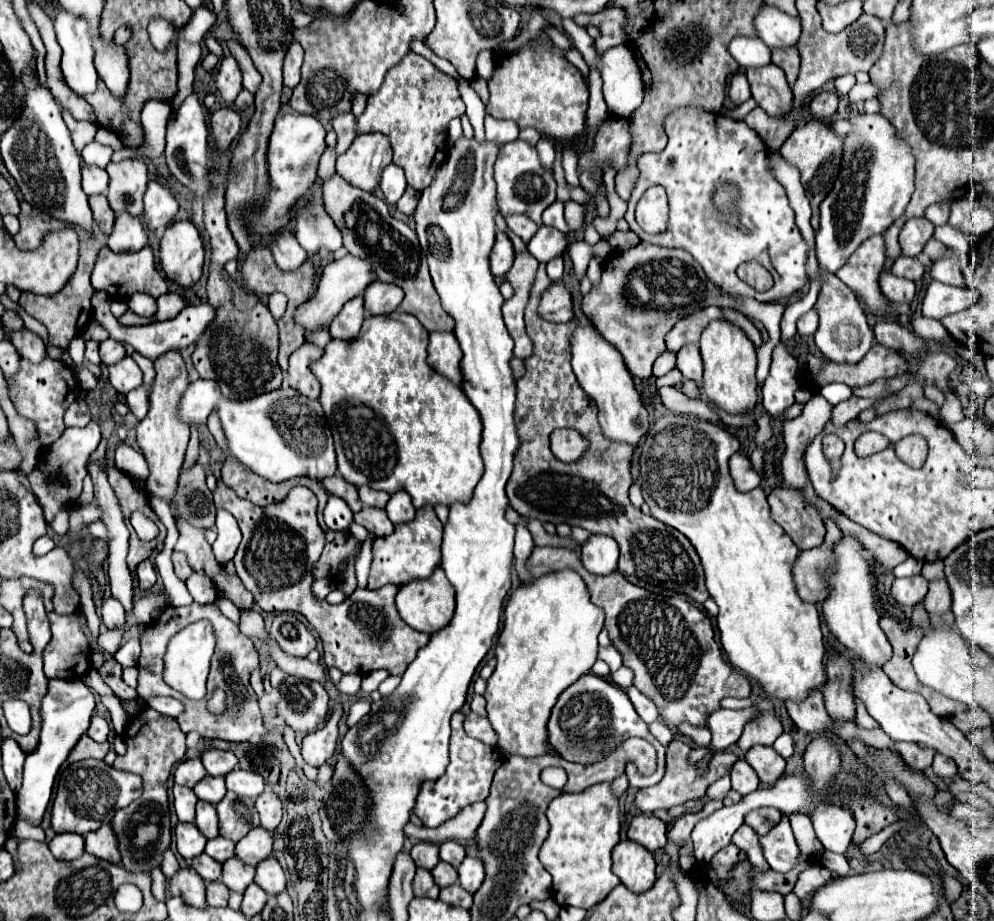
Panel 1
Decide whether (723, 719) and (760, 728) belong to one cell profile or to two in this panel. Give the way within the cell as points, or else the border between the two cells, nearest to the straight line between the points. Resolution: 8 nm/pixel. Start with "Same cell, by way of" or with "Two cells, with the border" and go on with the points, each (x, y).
Two cells, with the border (737, 744), (739, 737), (741, 737), (741, 735), (743, 734), (746, 724), (753, 722), (759, 716), (760, 711), (752, 704)

